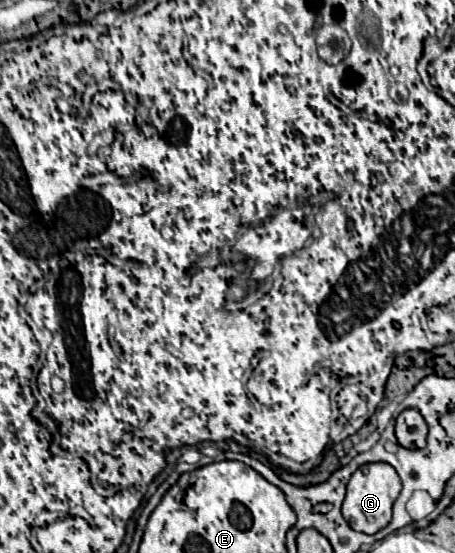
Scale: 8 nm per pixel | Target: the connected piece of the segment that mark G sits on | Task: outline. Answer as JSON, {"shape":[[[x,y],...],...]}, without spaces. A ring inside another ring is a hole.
{"shape":[[[380,462],[380,464],[366,464],[366,466],[358,468],[348,482],[346,498],[344,498],[344,504],[342,504],[344,520],[356,532],[376,534],[378,530],[382,530],[390,524],[392,506],[394,506],[394,500],[398,498],[400,490],[402,490],[402,482],[400,482],[396,470],[390,464]]]}

